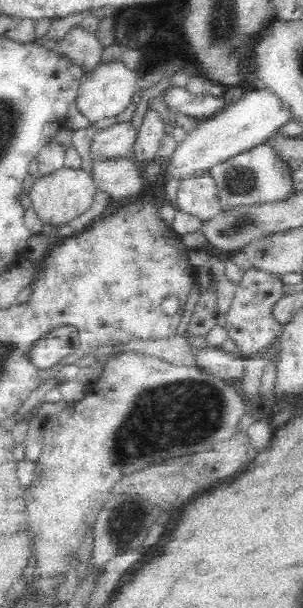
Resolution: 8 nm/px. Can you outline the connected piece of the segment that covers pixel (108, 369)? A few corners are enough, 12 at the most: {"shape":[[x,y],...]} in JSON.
{"shape":[[137,351],[42,421],[24,499],[36,571],[78,551],[109,489],[209,450],[241,381]]}

